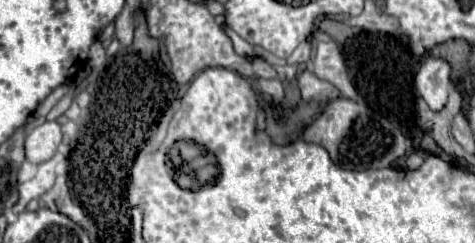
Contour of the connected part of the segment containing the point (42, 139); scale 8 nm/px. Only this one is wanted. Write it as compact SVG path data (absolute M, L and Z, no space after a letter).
M43 122L25 136L25 158L33 164L49 160L61 144L61 128L57 122Z

